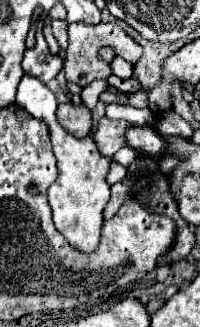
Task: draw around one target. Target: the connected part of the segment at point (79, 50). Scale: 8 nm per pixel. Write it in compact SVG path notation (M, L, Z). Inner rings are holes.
M72 23L68 27L68 49L66 49L66 61L64 61L64 71L66 79L70 83L76 83L80 87L90 85L94 79L108 79L112 75L110 61L100 59L100 49L112 47L116 57L122 57L130 65L136 65L142 57L142 45L138 45L122 27L116 23L98 23L98 25L84 25L84 23Z

